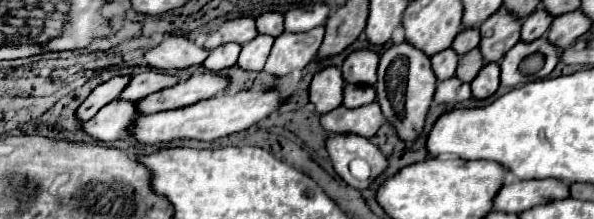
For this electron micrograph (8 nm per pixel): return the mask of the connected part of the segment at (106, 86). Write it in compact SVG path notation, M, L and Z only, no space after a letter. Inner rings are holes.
M114 76L108 82L96 86L92 90L92 94L76 110L76 118L80 122L88 122L102 106L112 102L118 96L118 92L122 92L122 86L126 86L128 82L130 82L130 76Z

